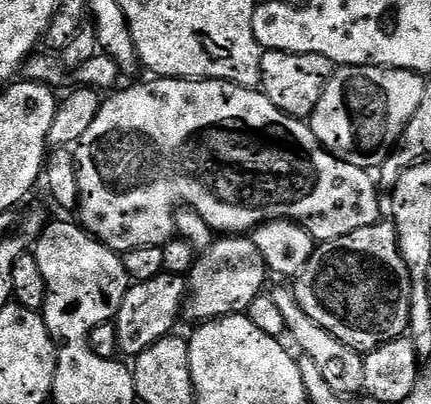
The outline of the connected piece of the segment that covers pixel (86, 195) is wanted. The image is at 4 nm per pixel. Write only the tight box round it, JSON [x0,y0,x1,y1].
[77,78,382,254]

